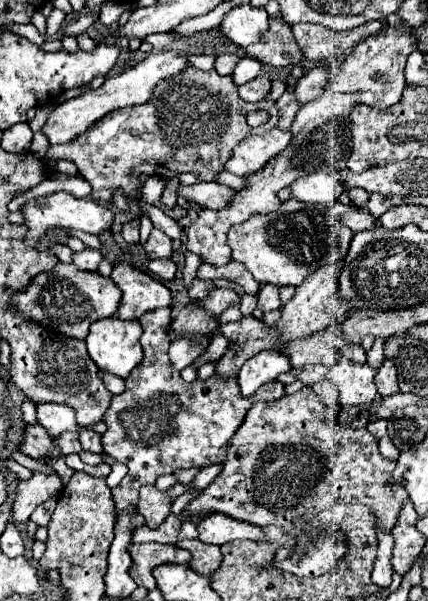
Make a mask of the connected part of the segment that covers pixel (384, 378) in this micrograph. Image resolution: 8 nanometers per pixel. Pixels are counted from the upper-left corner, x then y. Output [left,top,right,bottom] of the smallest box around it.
[376,359,400,397]

